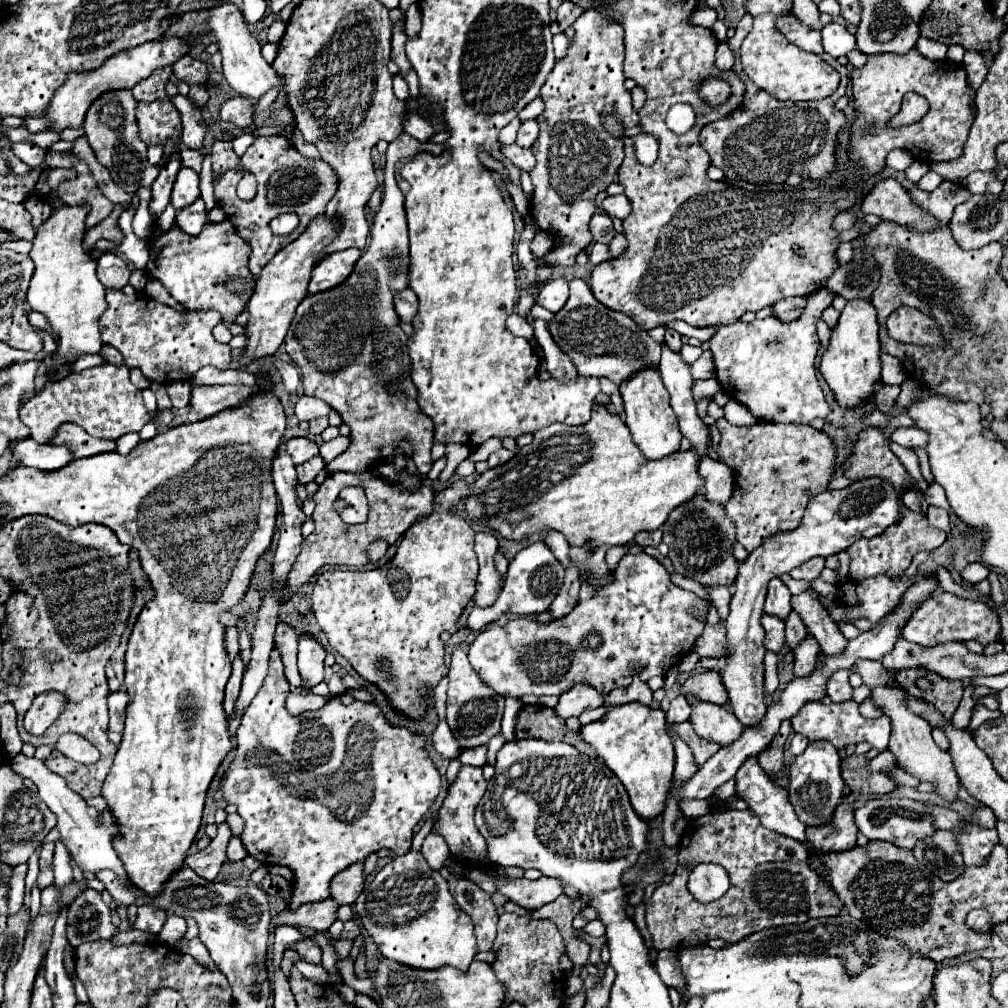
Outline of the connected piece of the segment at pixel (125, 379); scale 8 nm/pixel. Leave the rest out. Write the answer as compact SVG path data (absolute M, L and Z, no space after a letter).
M103 363L81 373L71 373L57 383L47 381L45 387L21 407L19 417L31 429L35 443L51 443L63 423L77 423L95 437L119 439L125 433L139 433L149 421L157 421L159 427L169 427L159 415L161 411L147 411L141 389L129 381L129 369L125 365L115 367Z

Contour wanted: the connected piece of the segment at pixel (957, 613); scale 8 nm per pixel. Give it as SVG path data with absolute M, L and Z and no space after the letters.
M935 591L909 617L909 621L903 627L903 637L907 641L925 647L947 641L968 641L970 639L975 639L975 641L987 645L987 643L993 643L993 641L999 639L999 617L985 603L961 599L961 597L945 593L945 591L943 593Z

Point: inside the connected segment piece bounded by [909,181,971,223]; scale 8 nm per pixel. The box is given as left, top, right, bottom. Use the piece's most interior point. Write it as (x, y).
(942, 202)

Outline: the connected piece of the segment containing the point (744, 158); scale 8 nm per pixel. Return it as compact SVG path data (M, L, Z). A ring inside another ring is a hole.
M745 13L735 29L735 35L727 41L731 51L737 55L733 71L747 83L745 103L729 117L705 125L699 137L701 147L713 157L713 165L725 171L727 179L743 179L749 183L783 183L789 173L799 173L805 179L825 183L835 171L835 139L839 129L845 125L845 115L833 105L841 95L845 95L847 69L837 63L837 71L841 73L841 85L831 97L823 101L779 101L767 91L749 83L743 73L739 47L751 27L753 17Z

